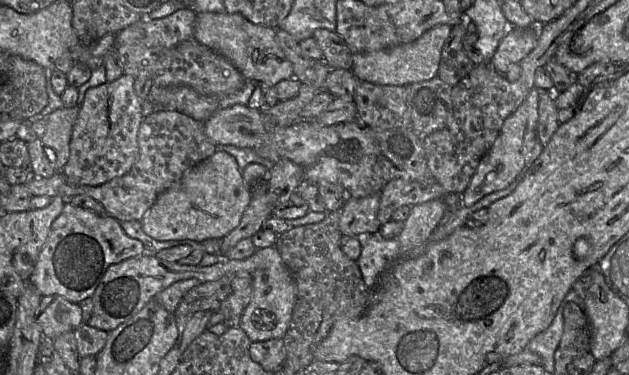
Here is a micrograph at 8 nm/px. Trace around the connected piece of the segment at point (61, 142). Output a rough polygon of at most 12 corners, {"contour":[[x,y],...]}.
{"contour":[[80,107],[59,108],[47,117],[41,142],[51,148],[60,172],[70,157]]}

